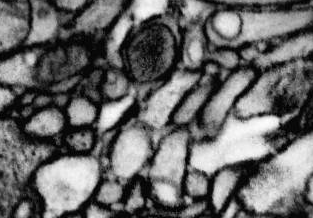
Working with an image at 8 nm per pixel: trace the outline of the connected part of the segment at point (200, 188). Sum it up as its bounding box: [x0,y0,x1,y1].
[184,172,210,200]

